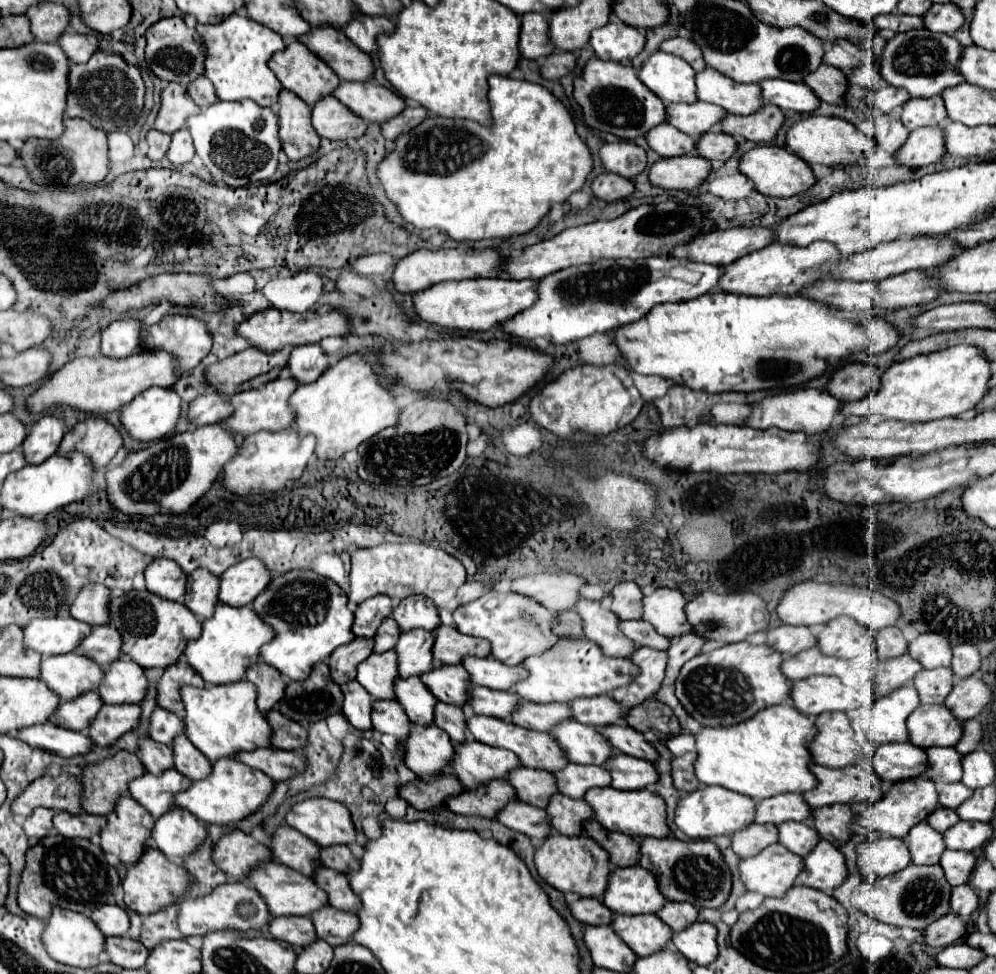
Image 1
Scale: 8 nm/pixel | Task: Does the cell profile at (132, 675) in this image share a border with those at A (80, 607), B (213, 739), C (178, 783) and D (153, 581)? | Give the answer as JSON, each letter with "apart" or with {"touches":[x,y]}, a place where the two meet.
{"A":"apart","B":"apart","C":"apart","D":"apart"}

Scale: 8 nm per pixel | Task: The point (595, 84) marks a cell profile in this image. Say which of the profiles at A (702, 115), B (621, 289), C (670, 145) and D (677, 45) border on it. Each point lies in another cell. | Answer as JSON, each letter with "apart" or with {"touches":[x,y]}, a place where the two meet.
{"A":{"touches":[665,111]},"B":"apart","C":{"touches":[654,127]},"D":"apart"}

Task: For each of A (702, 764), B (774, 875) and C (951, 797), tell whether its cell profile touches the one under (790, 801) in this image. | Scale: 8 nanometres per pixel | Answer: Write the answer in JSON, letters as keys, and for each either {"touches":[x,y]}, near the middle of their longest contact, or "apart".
{"A":{"touches":[780,793]},"B":"apart","C":"apart"}

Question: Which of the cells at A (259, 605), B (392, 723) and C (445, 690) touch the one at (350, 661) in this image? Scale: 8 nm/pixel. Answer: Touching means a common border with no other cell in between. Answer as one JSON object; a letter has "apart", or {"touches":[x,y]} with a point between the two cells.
{"A":{"touches":[340,647]},"B":"apart","C":"apart"}

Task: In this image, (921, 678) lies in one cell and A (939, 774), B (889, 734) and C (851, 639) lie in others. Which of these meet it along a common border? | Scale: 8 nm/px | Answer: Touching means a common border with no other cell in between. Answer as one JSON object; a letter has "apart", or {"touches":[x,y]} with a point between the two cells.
{"A":"apart","B":{"touches":[917,693]},"C":"apart"}

